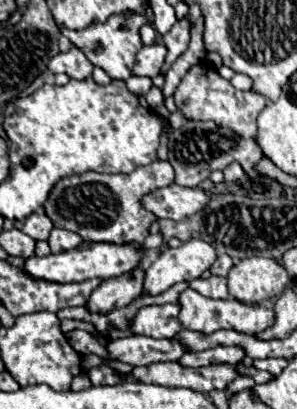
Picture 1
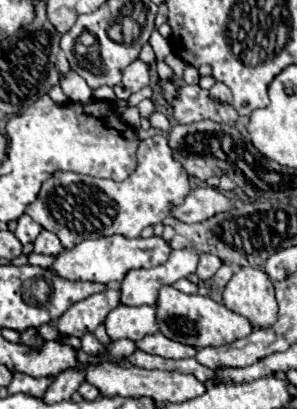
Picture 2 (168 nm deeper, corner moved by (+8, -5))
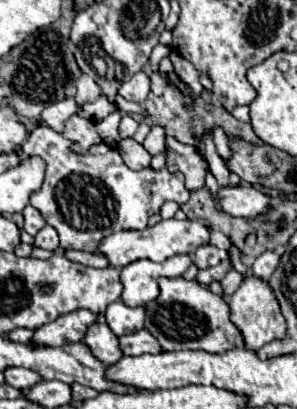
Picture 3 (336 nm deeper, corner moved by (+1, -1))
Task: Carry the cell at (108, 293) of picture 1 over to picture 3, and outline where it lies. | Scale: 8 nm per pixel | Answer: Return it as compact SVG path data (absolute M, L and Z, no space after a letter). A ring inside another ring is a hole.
M71 312L67 316L59 316L51 324L43 324L37 328L31 338L31 346L63 346L71 342L79 342L85 336L85 330L95 322L93 312Z

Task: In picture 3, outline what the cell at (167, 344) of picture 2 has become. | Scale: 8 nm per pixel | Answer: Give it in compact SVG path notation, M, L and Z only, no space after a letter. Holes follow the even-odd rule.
M147 330L119 336L119 348L123 350L123 356L141 356L141 354L157 354L159 352L157 340Z

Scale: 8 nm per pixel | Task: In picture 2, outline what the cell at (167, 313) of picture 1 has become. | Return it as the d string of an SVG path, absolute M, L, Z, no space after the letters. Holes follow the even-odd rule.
M120 304L106 316L106 330L112 340L130 338L142 340L148 334L158 334L156 306L124 306Z

